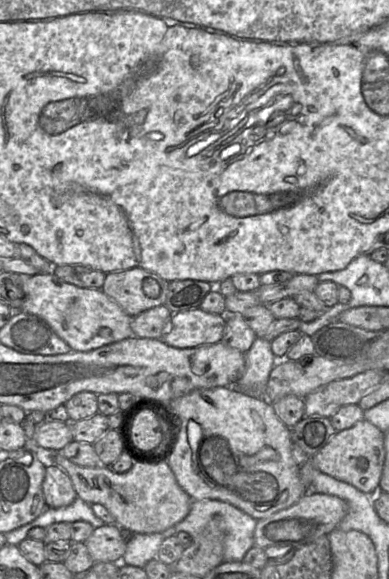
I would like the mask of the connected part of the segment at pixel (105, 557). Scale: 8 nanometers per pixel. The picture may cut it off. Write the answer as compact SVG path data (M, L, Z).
M116 524L95 528L84 543L94 562L111 563L121 563L127 544Z

